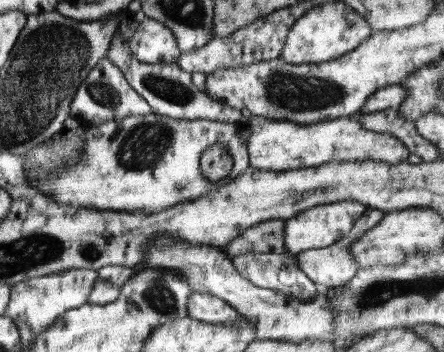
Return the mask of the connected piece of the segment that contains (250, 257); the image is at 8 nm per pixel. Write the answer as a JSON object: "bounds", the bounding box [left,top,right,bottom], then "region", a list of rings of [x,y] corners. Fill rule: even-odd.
{"bounds":[230,253,320,302],"region":[[[244,253],[230,257],[235,270],[244,278],[251,281],[251,284],[264,289],[283,292],[289,298],[297,298],[303,302],[309,302],[317,296],[320,287],[308,279],[296,262],[296,257],[288,253]]]}

